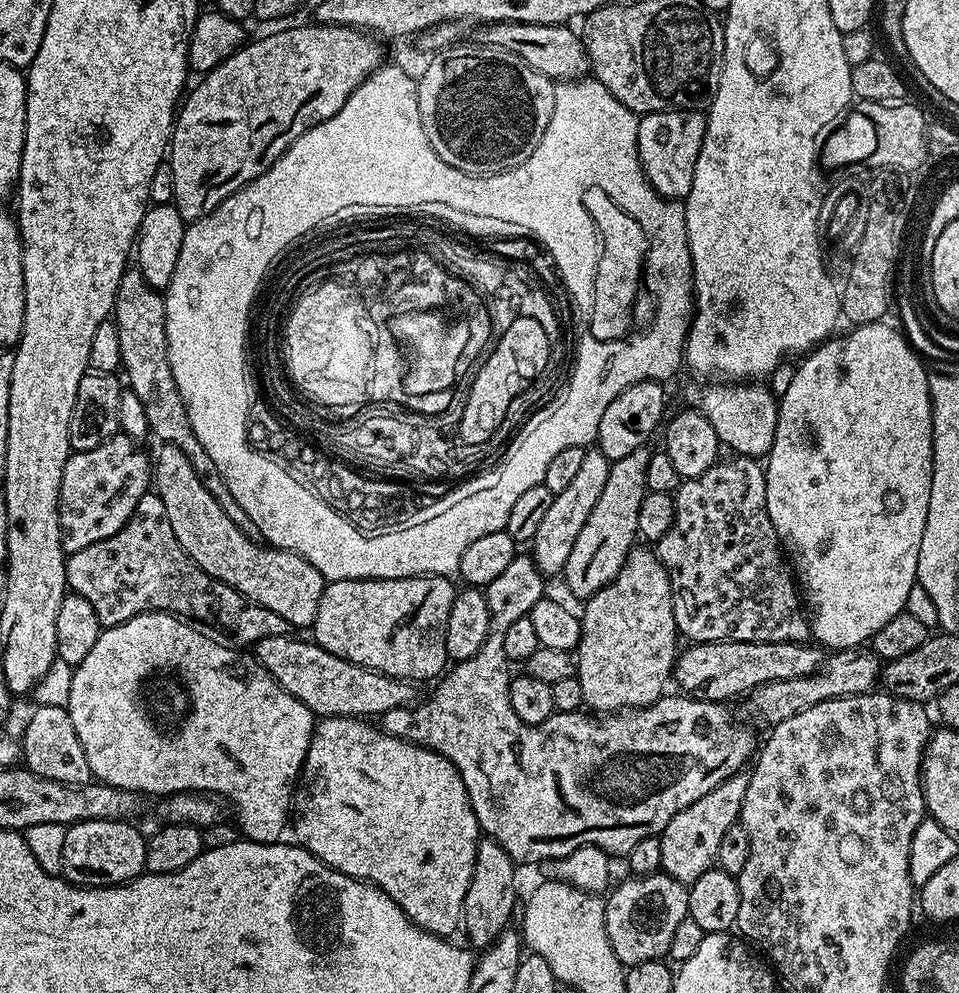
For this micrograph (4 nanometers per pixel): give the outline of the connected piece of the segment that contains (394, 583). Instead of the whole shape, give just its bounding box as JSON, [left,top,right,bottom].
[310,576,458,682]

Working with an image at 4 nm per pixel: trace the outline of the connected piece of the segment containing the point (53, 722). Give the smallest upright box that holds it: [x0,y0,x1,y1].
[22,706,93,784]

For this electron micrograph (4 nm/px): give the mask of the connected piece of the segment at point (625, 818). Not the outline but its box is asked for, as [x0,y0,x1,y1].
[378,554,758,866]

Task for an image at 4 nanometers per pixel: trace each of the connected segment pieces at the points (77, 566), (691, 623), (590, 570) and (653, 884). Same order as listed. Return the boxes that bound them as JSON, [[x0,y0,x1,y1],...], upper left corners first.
[[66,490,290,648],[654,455,810,644],[562,447,652,598],[604,870,689,966]]

